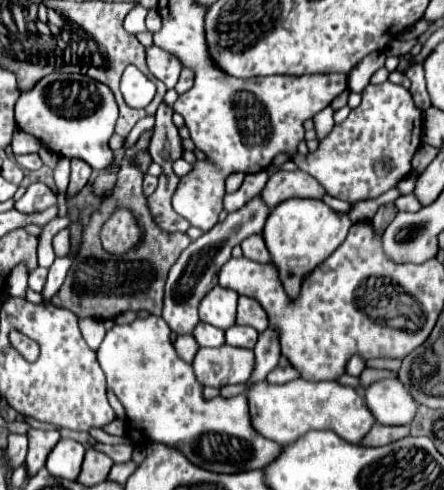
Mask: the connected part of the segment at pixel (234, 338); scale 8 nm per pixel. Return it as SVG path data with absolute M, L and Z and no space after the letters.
M231 326L225 330L225 340L229 346L239 346L239 348L253 348L257 342L259 334L251 326Z

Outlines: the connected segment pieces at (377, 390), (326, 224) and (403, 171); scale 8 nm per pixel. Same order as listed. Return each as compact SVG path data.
M395 378L367 386L365 400L379 424L409 424L419 406Z
M293 198L277 204L271 210L263 228L263 238L289 298L297 298L297 294L301 292L301 282L305 282L313 268L317 268L339 248L339 244L343 244L351 226L353 224L347 214L335 212L321 200Z
M387 80L377 86L369 84L363 90L361 104L351 110L347 120L335 126L333 132L319 142L315 152L307 156L297 154L293 162L299 170L311 174L327 194L345 202L357 202L375 198L405 178L411 172L411 158L421 146L421 140L423 112L415 106L409 90Z

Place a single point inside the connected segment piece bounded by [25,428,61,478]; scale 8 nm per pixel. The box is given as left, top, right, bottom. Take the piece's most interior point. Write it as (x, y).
(41, 443)

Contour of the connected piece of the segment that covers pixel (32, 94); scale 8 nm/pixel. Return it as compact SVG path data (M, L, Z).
M49 74L15 104L15 120L23 132L39 138L55 154L85 160L93 170L107 170L113 162L109 138L117 116L119 108L109 86L83 74Z

